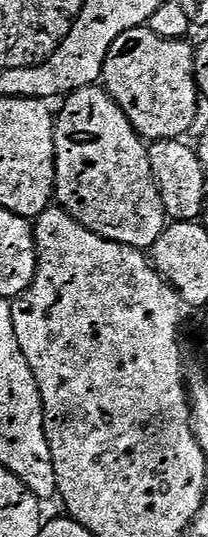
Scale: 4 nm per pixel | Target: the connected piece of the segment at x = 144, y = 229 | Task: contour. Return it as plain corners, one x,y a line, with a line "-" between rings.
97,85
81,87
78,91
72,92
64,100
65,104
58,110
55,115
55,126
53,128
53,157
55,160
55,199
61,210
65,211
76,223
81,223
89,231
94,231
99,237
110,239
116,243
122,243
128,247
138,249
151,249
155,241
164,233
167,226
167,216
165,206
161,200
161,194
157,188
157,183
153,179
153,170
149,160
149,147
146,140
142,139
133,127
129,124
129,118
117,108
117,103
111,98
108,91

